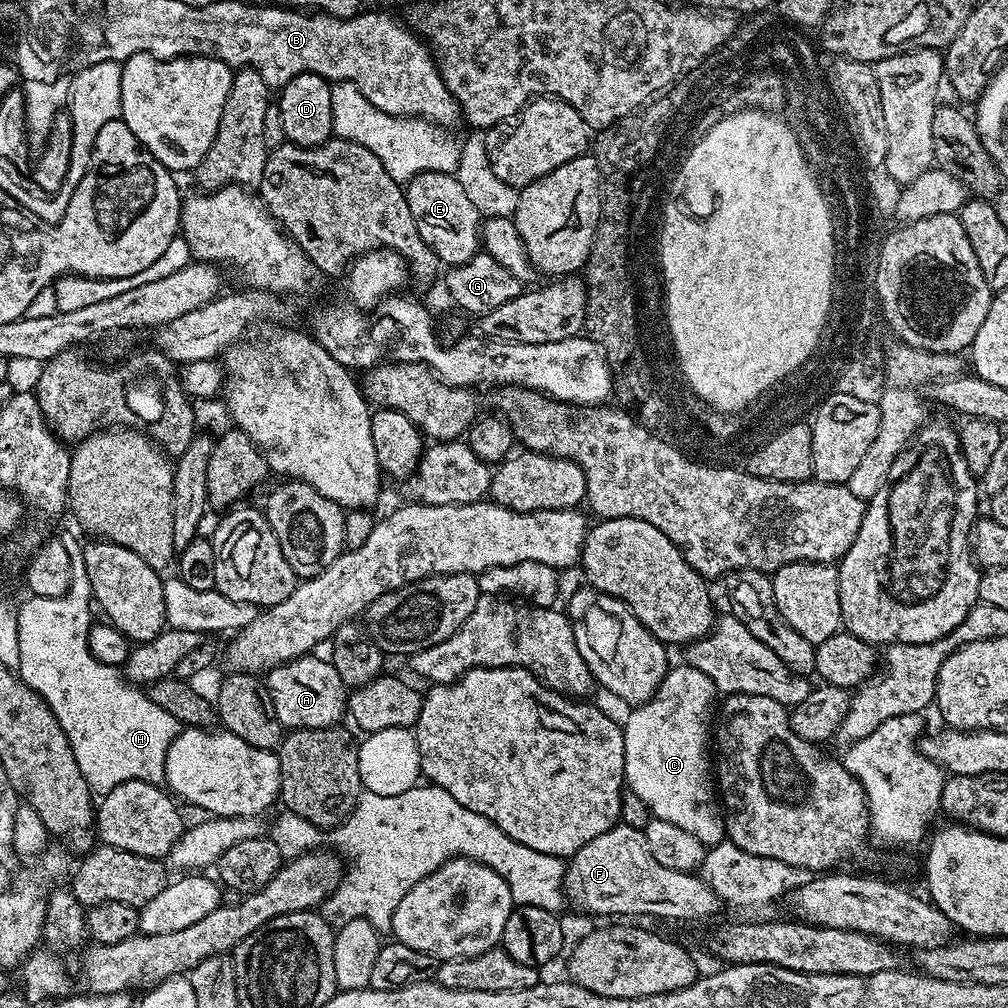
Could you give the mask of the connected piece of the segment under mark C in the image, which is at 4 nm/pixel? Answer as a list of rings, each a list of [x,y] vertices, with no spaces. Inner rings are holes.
[[[684,662],[681,663],[681,668],[676,668],[676,666],[669,667],[668,673],[662,678],[662,682],[655,694],[646,703],[635,705],[629,711],[632,713],[629,714],[628,721],[623,721],[622,724],[624,729],[624,782],[627,791],[638,794],[638,798],[642,798],[642,802],[646,802],[649,813],[655,819],[662,822],[670,822],[674,826],[678,826],[678,830],[686,830],[686,834],[694,834],[694,838],[701,840],[705,846],[719,844],[726,836],[724,812],[722,811],[721,801],[718,799],[717,785],[714,783],[714,764],[710,759],[710,733],[714,728],[714,705],[717,703],[716,699],[718,700],[718,693],[714,682],[710,682],[710,678],[706,678],[706,674],[702,674],[702,670],[694,670],[687,662]]]

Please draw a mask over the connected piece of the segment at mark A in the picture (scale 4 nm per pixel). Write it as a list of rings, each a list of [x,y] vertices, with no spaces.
[[[316,654],[300,656],[288,664],[269,668],[266,683],[270,690],[270,702],[274,702],[274,714],[286,730],[293,728],[335,728],[345,719],[348,710],[348,692],[331,659],[319,660]]]

